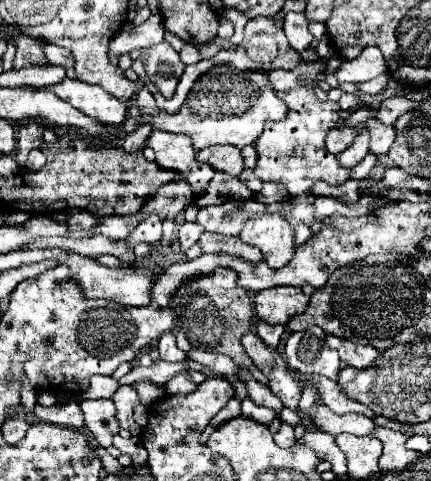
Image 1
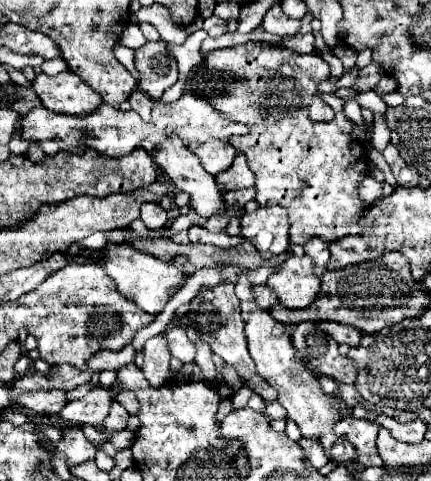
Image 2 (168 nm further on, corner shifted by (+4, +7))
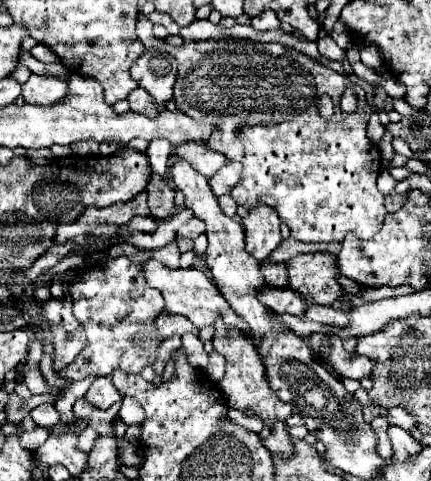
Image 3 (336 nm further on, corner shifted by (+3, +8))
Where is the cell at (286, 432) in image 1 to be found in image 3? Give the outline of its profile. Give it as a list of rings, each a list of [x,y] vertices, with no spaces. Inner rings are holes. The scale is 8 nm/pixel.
[[[277,424],[277,430],[273,430],[273,434],[269,434],[269,438],[263,440],[263,446],[271,454],[277,454],[281,458],[287,458],[293,452],[293,446],[289,442],[289,434],[285,428],[287,428],[285,424]]]

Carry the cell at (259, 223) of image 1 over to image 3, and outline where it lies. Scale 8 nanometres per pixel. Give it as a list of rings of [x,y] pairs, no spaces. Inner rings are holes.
[[[259,204],[249,210],[249,214],[241,220],[241,224],[245,228],[245,250],[259,262],[269,258],[269,254],[281,242],[279,216],[275,208]]]

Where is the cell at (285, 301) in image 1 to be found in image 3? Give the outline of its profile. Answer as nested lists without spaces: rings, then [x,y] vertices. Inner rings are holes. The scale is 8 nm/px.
[[[329,252],[297,254],[287,262],[289,288],[301,296],[311,296],[317,304],[335,304],[343,296],[339,284],[337,256]]]

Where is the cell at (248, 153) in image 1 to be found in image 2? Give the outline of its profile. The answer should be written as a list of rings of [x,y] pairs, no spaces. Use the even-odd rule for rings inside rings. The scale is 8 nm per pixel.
[[[240,151],[236,153],[236,159],[234,159],[232,167],[228,171],[220,173],[216,179],[218,179],[218,185],[222,187],[222,191],[254,187],[255,183],[255,175],[249,169],[244,153],[240,153]]]

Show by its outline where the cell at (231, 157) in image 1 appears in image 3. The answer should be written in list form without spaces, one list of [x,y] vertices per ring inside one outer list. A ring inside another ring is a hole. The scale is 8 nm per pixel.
[[[185,142],[175,148],[175,154],[181,160],[189,162],[205,178],[211,178],[213,172],[217,172],[217,168],[221,168],[221,164],[227,162],[223,154],[207,148],[205,142]]]

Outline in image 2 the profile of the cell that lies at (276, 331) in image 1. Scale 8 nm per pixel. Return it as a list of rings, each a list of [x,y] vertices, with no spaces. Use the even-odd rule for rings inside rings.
[[[266,285],[254,287],[254,299],[260,305],[260,309],[270,311],[270,307],[276,303],[276,293],[272,293],[272,289],[268,289]]]

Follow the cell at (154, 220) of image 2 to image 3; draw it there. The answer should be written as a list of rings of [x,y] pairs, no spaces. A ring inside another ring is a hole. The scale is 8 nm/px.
[[[151,174],[151,180],[145,188],[147,196],[149,196],[149,208],[151,208],[151,216],[157,220],[167,220],[175,214],[175,202],[173,202],[173,188],[159,176],[159,174]]]

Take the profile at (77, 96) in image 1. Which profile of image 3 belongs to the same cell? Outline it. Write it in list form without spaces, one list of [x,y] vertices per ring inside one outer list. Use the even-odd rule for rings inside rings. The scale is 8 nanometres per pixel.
[[[31,76],[23,84],[23,98],[29,104],[39,104],[39,106],[51,106],[53,102],[59,102],[65,98],[67,92],[67,80],[51,78],[51,76]]]

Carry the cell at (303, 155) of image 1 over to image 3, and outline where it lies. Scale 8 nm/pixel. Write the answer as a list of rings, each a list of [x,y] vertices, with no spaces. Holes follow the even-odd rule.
[[[139,14],[135,30],[143,45],[169,52],[179,62],[177,84],[173,88],[177,108],[187,116],[199,116],[199,120],[207,120],[213,126],[207,146],[225,154],[229,160],[243,164],[241,180],[231,190],[231,198],[237,200],[239,206],[251,208],[257,206],[263,196],[273,196],[277,200],[279,218],[289,226],[291,238],[301,242],[341,242],[347,232],[355,232],[361,240],[369,240],[379,232],[387,210],[385,196],[375,184],[381,172],[381,154],[365,134],[371,106],[367,104],[365,96],[359,94],[357,112],[353,116],[341,114],[339,98],[349,84],[343,74],[325,68],[309,56],[281,44],[219,38],[187,42],[174,47],[164,39],[156,38],[152,28],[153,24]],[[323,96],[333,98],[333,118],[321,118],[317,112]]]

